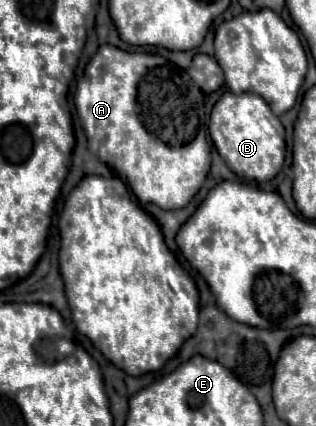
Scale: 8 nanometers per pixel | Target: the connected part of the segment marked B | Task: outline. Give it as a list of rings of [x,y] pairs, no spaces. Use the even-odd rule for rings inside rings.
[[[225,91],[211,111],[209,135],[227,163],[227,167],[247,181],[271,181],[285,161],[285,139],[279,119],[271,113],[267,101],[255,93],[235,95]]]

